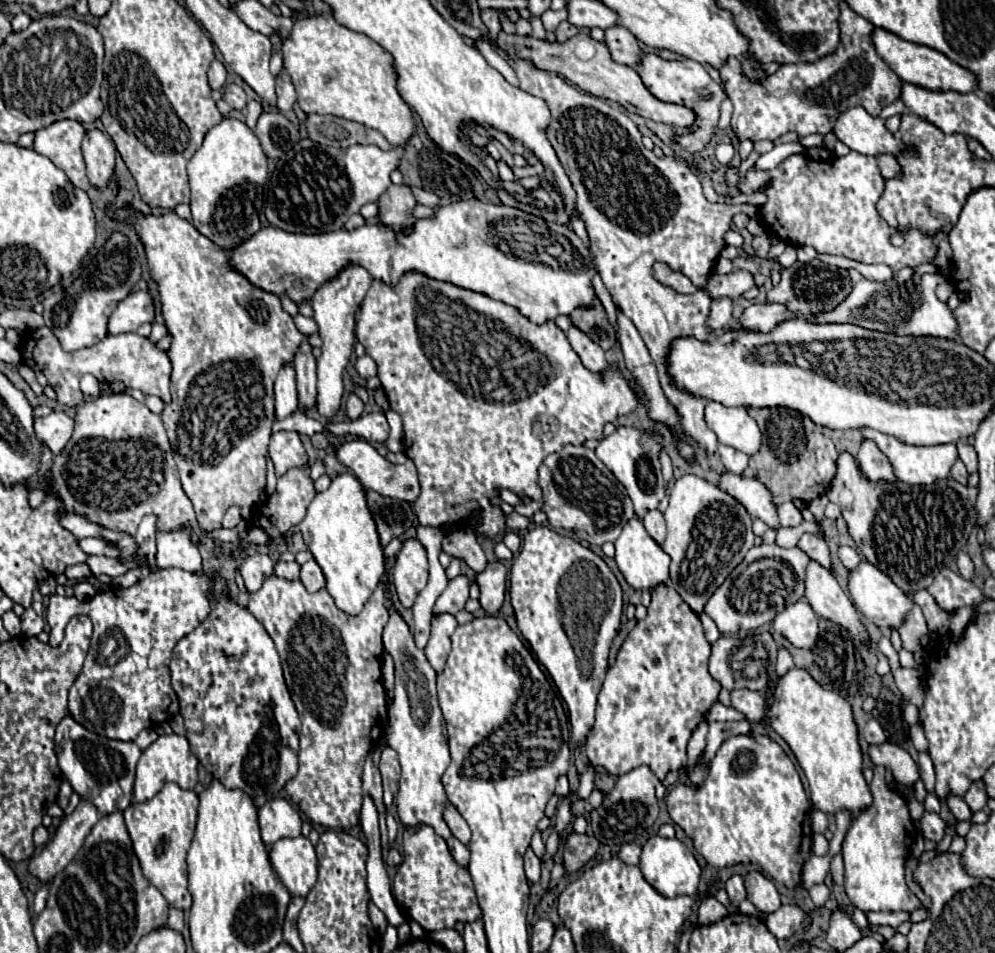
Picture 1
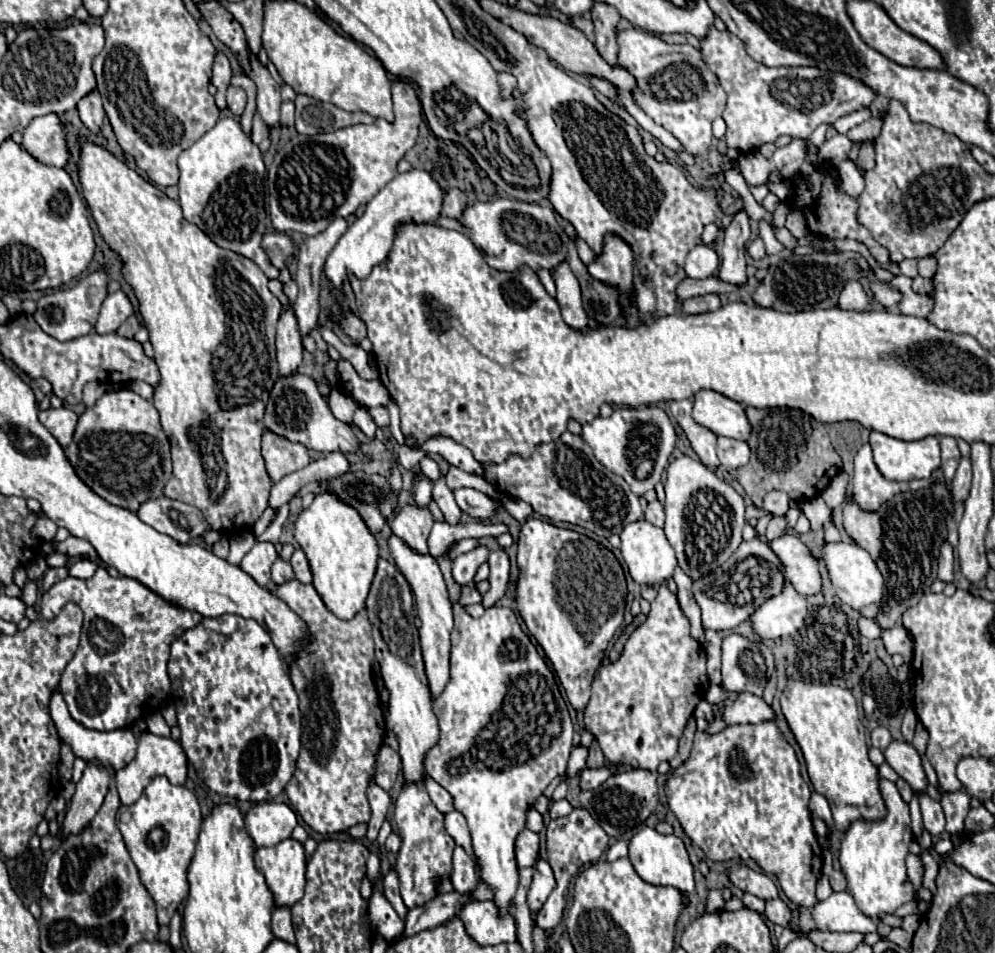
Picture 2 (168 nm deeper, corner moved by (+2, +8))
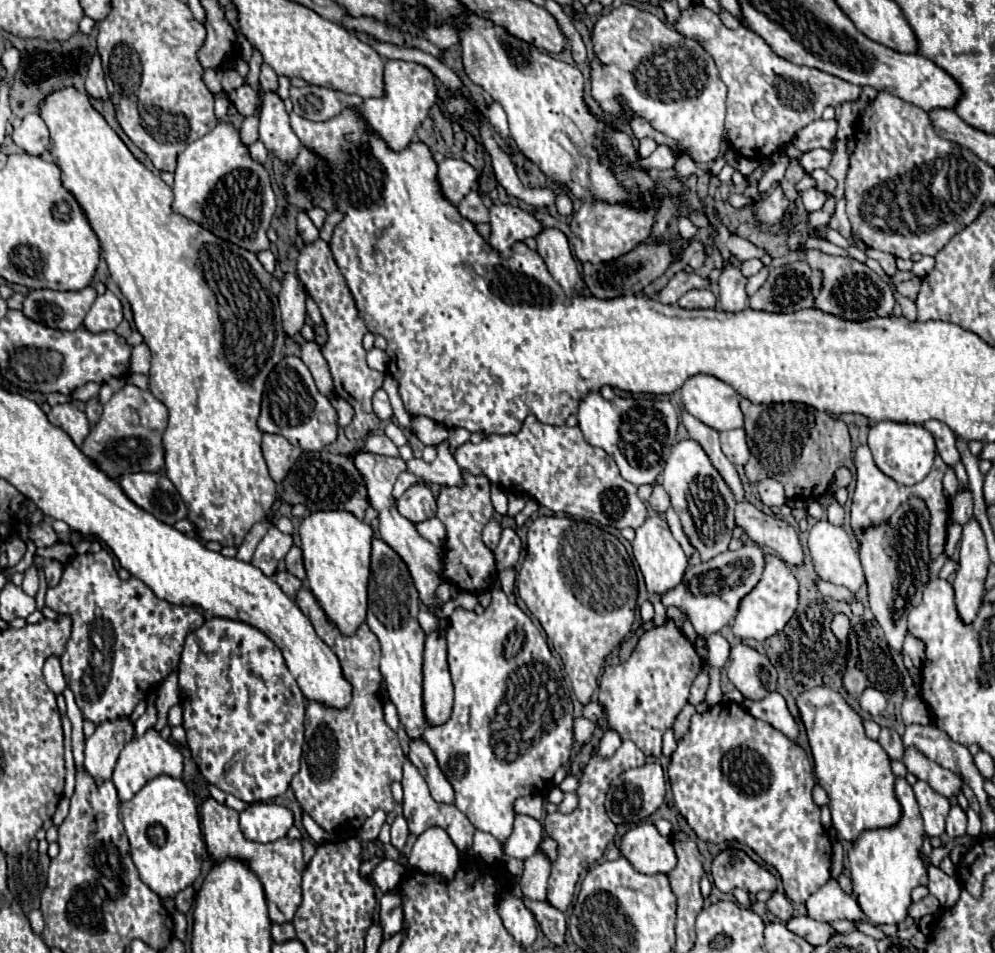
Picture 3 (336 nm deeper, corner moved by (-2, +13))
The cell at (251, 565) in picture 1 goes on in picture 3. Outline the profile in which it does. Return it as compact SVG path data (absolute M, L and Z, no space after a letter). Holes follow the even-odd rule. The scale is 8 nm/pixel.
M270 526L268 534L260 540L260 544L254 550L252 564L260 568L266 576L274 576L280 558L288 554L290 546L292 546L292 536L282 534L276 526Z

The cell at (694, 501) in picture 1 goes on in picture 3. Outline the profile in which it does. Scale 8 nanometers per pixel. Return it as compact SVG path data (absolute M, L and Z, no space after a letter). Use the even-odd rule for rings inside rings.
M694 440L678 442L670 456L666 458L666 466L662 472L662 486L668 492L672 506L682 522L682 530L688 536L690 544L696 548L702 562L712 560L714 556L728 550L732 540L734 526L734 494L726 486L724 478L712 466L710 458L702 450L702 446Z

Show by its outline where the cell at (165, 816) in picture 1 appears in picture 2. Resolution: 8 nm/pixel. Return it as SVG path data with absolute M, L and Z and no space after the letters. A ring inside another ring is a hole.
M156 777L134 805L122 805L118 809L116 823L124 837L126 849L134 865L138 867L140 881L156 903L158 923L168 925L178 905L188 897L186 873L196 849L202 823L196 795L182 785L170 785L166 777ZM158 831L162 833L162 837L158 837Z

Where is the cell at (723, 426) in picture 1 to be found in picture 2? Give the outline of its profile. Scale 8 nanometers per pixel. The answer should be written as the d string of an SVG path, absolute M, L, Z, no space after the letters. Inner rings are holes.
M702 389L694 395L692 419L716 435L740 441L746 441L750 435L750 423L746 419L744 407L716 391Z

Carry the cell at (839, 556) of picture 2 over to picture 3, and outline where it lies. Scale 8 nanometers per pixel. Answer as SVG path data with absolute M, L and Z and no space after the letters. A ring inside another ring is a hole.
M826 518L818 520L814 524L814 528L810 530L808 548L810 548L810 556L814 560L816 572L818 572L818 576L822 580L832 582L836 586L844 586L844 588L848 588L852 592L858 592L866 584L866 578L864 578L864 572L862 572L862 564L860 564L858 552L852 548L852 540L850 540L850 536L846 534L844 528L830 524Z

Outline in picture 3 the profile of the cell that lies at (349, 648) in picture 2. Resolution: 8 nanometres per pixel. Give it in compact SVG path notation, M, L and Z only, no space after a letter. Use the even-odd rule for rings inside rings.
M302 586L296 594L296 604L298 608L310 618L316 634L330 646L330 650L338 656L340 666L342 666L342 674L344 678L352 684L352 702L342 708L342 710L334 710L330 706L322 706L322 702L310 702L306 704L306 722L304 722L304 754L300 760L300 772L292 778L290 786L296 794L296 800L300 802L300 808L314 818L314 822L328 830L328 832L342 832L342 834L354 834L356 830L362 828L362 822L366 822L366 818L370 818L370 814L374 814L378 808L382 808L384 812L390 812L394 808L394 798L390 792L390 784L394 780L402 778L402 764L404 764L404 754L398 742L398 734L384 722L384 712L382 712L382 702L378 700L378 690L380 690L380 682L382 682L382 674L380 674L380 642L376 638L376 634L368 628L368 624L360 624L358 630L350 636L344 636L338 626L334 622L328 620L328 616L324 614L324 610L320 608L318 600L314 598L314 594L310 592L310 588Z

